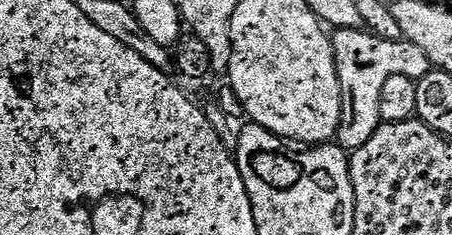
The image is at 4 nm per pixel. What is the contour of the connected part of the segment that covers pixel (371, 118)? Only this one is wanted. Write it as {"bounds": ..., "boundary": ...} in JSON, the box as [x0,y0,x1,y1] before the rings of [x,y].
{"bounds":[331,29,431,152],"boundary":[[[334,29],[331,41],[341,89],[341,119],[336,141],[342,150],[352,152],[363,148],[363,144],[367,144],[367,140],[371,140],[371,136],[382,123],[379,112],[379,96],[382,95],[383,84],[396,74],[414,80],[419,79],[431,67],[425,53],[419,48],[415,48],[415,44],[404,40],[399,42],[383,40],[366,29]]]}

